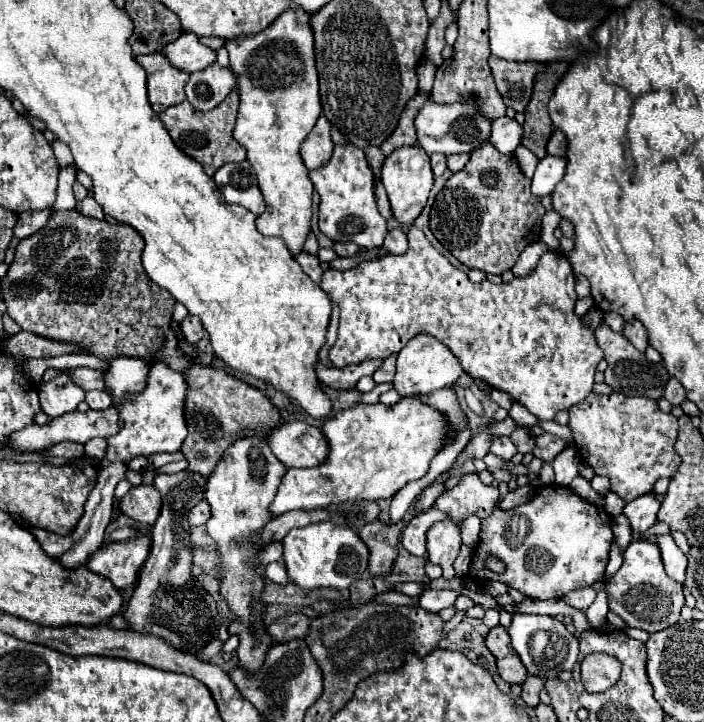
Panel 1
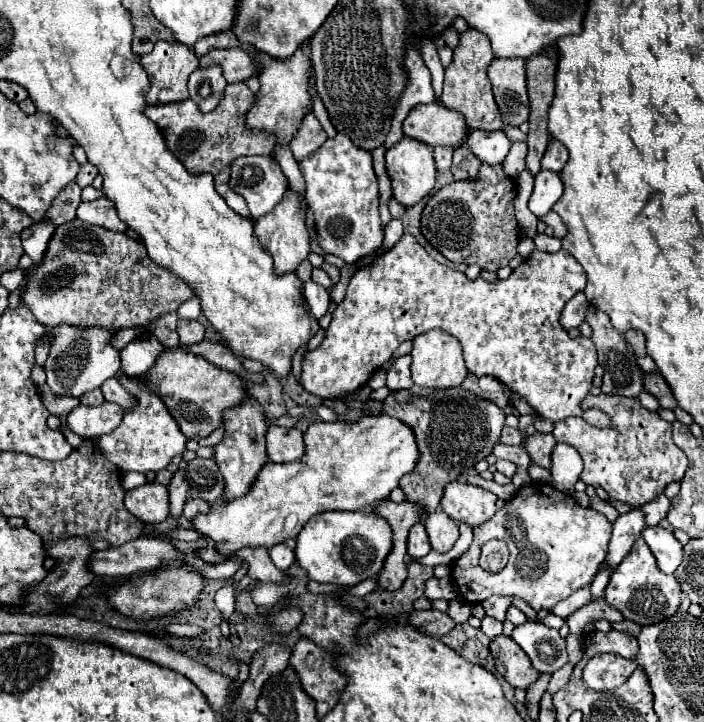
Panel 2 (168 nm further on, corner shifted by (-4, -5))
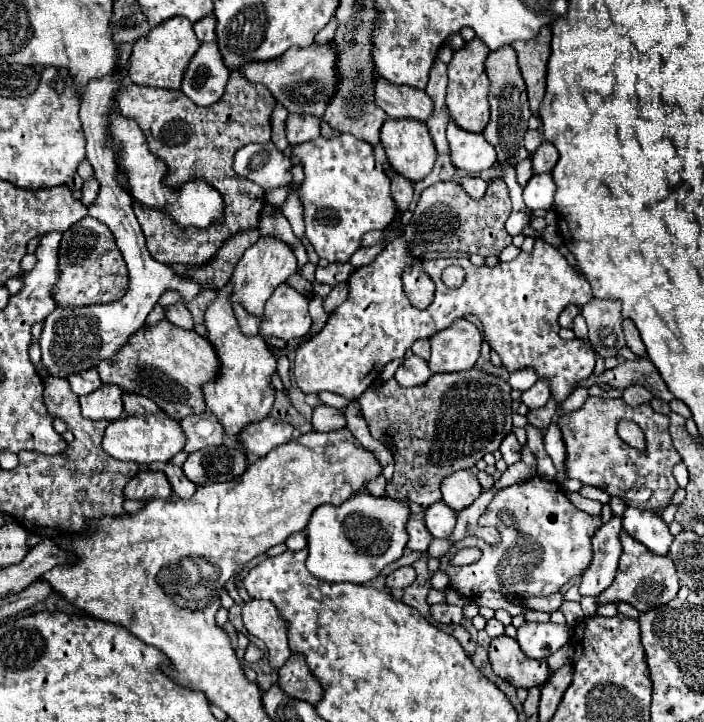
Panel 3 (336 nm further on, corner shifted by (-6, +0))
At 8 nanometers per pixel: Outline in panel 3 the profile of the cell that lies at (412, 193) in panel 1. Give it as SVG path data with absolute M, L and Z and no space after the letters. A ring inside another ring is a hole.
M388 118L380 128L380 142L382 142L384 150L386 150L390 166L398 174L402 174L404 178L408 178L412 182L418 182L418 180L426 178L430 174L430 170L434 168L436 148L432 144L430 132L428 132L424 122L414 122L410 118L400 118L400 120L390 120Z

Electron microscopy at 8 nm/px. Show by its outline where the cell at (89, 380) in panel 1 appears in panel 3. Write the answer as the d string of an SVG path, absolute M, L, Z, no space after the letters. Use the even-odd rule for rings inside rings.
M124 394L124 412L128 416L138 416L138 414L158 414L160 408L154 400L138 394Z

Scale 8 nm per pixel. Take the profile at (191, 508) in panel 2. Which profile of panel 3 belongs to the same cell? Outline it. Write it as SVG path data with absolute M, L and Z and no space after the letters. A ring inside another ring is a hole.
M153 462L148 466L148 470L162 470L162 472L166 474L168 482L172 484L172 490L176 492L176 496L182 498L182 500L184 500L184 498L188 500L188 498L196 492L196 484L190 482L190 480L182 474L182 468L180 468L180 466L174 466L174 464L170 464L170 462Z

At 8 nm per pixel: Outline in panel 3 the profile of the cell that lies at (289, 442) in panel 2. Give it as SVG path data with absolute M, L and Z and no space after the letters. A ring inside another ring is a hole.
M272 416L264 418L262 422L254 422L238 434L238 442L244 446L246 452L252 452L256 456L266 456L276 446L282 446L292 440L294 428L282 420L276 420Z

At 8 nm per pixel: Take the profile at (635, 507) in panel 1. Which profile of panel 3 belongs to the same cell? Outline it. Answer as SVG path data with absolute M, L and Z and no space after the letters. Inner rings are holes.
M612 518L608 524L596 530L592 538L594 556L590 560L590 566L584 570L580 582L582 596L598 596L602 590L606 590L606 586L612 584L618 570L618 558L622 554L622 546L618 542L620 530L620 518Z

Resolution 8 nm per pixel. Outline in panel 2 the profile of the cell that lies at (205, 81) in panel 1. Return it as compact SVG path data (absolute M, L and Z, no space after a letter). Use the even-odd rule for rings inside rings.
M220 67L196 69L188 81L190 99L200 107L200 111L204 111L204 113L214 111L218 107L220 99L224 97L226 85L228 83L226 83Z

